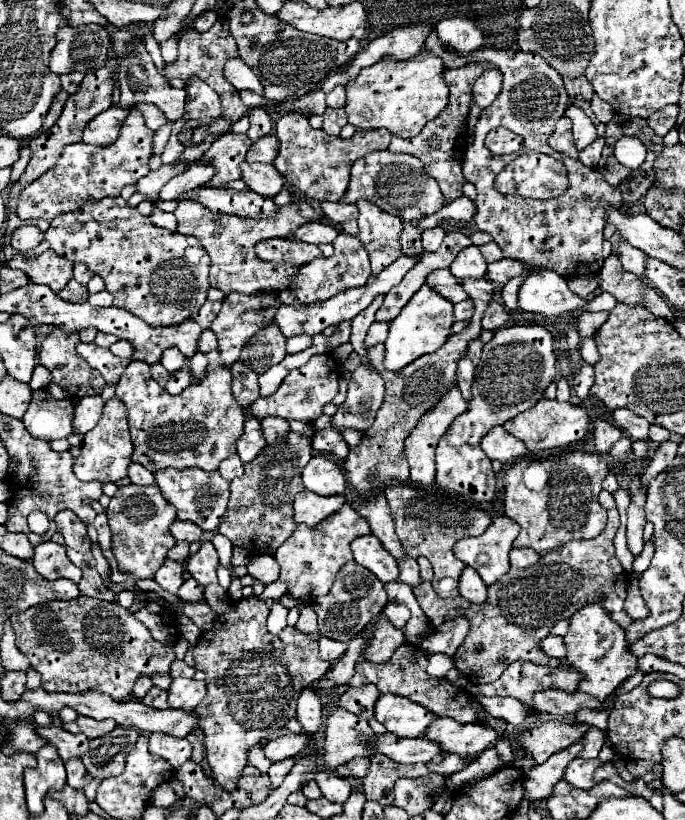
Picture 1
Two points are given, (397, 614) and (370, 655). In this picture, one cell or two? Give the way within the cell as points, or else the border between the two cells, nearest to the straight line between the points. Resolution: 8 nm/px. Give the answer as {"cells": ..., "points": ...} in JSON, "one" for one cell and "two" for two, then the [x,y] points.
{"cells":"two","points":[[382,614],[384,614],[385,617],[387,617],[387,619],[389,619],[389,621],[393,623],[393,625],[396,628],[402,630]]}

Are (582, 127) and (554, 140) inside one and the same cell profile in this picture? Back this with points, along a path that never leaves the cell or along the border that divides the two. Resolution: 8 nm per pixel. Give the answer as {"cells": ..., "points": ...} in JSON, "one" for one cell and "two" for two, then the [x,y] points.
{"cells":"two","points":[[565,114],[572,121],[571,131],[573,141],[575,142],[576,148],[580,152]]}

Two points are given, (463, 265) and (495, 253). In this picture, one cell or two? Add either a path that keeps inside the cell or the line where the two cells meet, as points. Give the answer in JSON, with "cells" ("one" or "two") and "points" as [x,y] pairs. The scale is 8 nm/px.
{"cells":"two","points":[[478,246],[480,252],[483,254],[483,257],[485,258],[485,261],[488,264]]}

